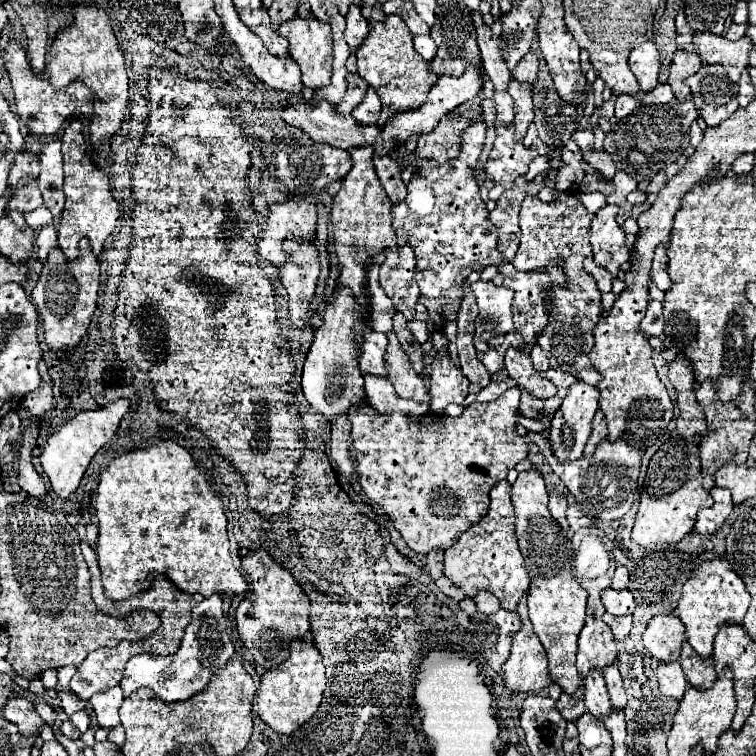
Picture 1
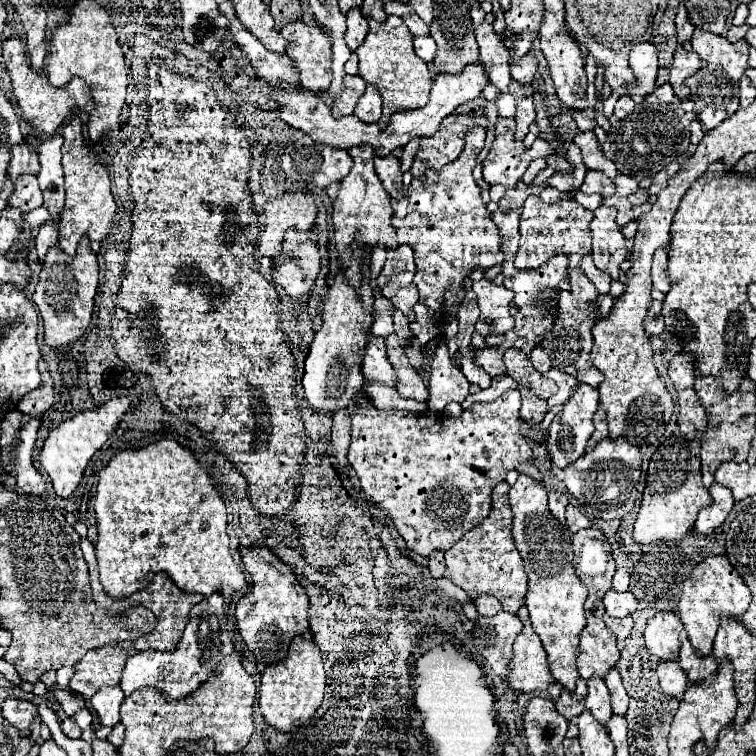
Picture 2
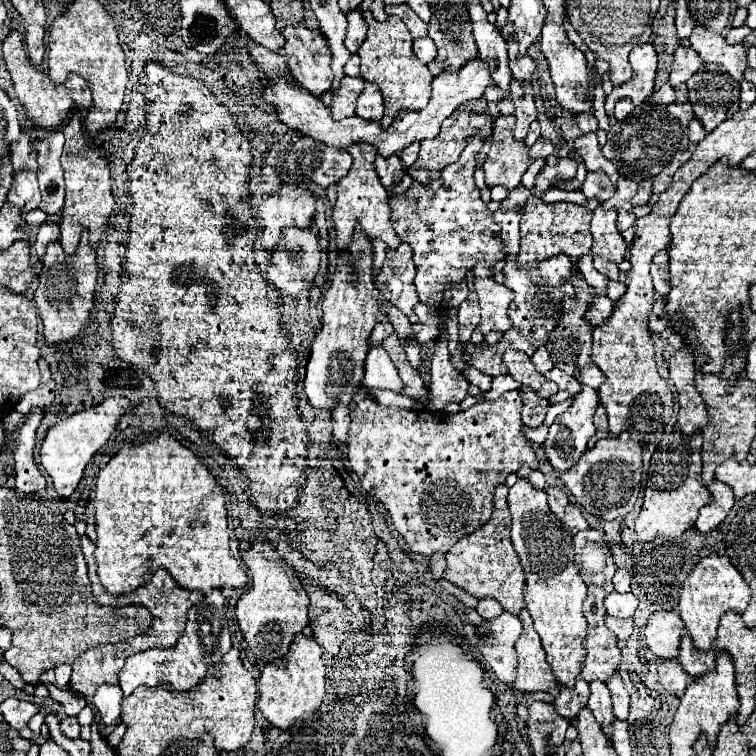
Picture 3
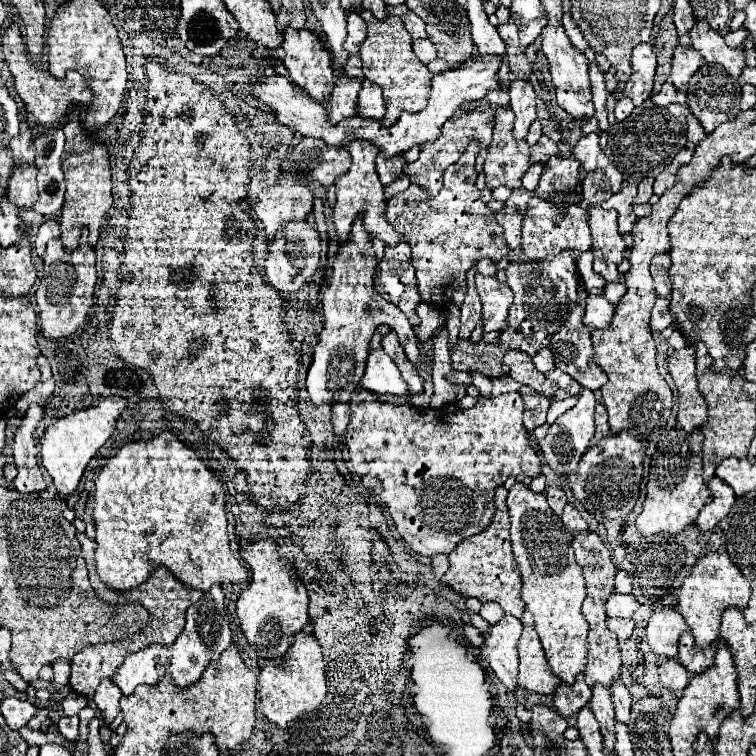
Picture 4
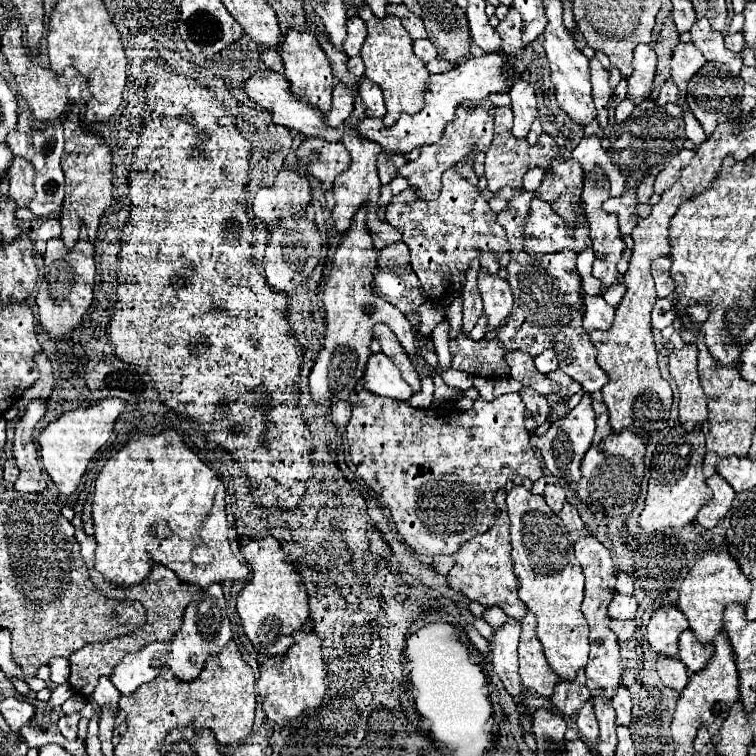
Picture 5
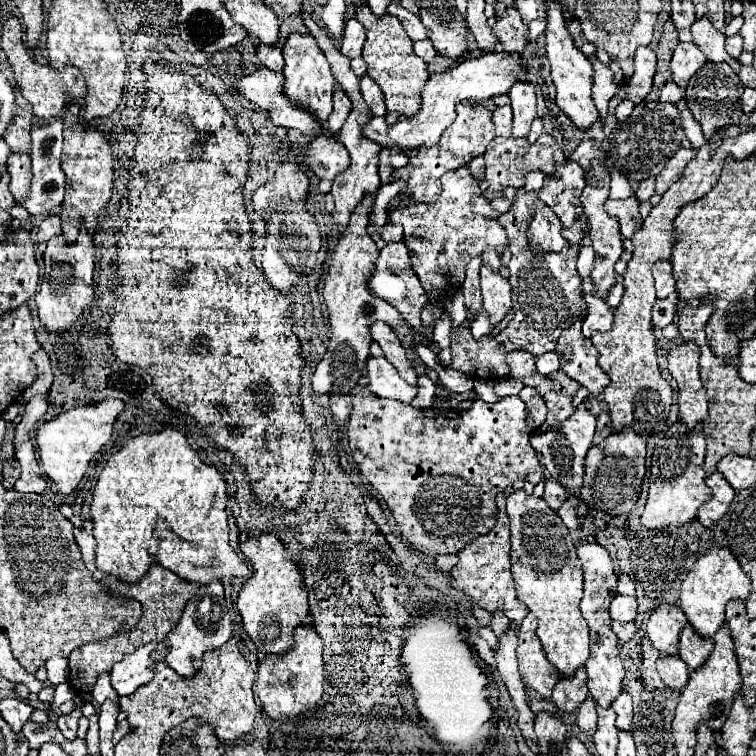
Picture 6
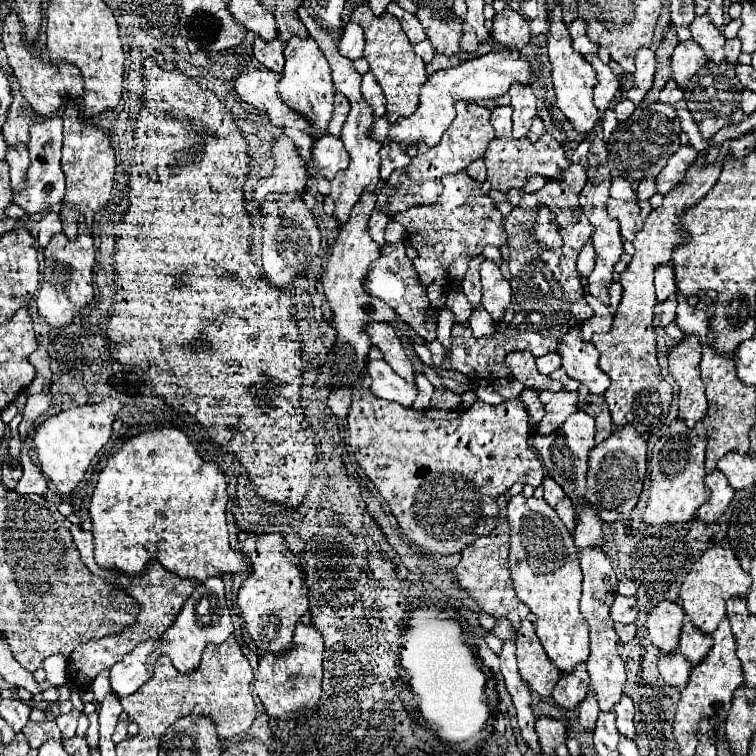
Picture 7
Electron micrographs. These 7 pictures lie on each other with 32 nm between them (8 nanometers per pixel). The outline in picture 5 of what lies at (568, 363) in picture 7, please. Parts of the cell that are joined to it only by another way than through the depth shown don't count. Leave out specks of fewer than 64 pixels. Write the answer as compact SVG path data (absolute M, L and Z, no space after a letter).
M576 308L572 312L570 324L558 332L552 350L556 352L558 368L580 382L586 392L594 394L602 390L602 386L608 382L608 376L596 364L596 348L582 326L582 316L584 308Z

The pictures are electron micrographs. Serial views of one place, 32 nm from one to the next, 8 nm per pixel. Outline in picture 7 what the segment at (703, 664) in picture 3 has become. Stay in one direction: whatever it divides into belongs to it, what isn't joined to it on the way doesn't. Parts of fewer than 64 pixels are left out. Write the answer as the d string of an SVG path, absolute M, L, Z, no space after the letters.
M686 622L680 636L680 654L690 660L692 666L698 666L708 652L712 650L712 636L704 636L692 622Z

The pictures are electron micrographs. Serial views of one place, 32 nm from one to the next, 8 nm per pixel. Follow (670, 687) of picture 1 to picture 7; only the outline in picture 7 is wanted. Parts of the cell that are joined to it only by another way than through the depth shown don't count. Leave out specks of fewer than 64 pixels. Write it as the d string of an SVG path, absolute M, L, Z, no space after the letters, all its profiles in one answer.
M680 652L664 654L658 660L658 670L660 670L662 680L666 684L676 686L676 688L680 688L678 684L686 684L688 682L688 676L690 676L690 664L688 664L688 660Z

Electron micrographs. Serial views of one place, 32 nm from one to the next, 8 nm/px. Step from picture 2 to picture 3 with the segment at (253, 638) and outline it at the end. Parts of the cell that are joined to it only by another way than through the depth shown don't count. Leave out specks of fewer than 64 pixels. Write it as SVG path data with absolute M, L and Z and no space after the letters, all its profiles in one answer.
M266 542L240 544L240 556L249 580L246 585L250 584L250 588L240 596L236 604L238 626L252 654L260 654L260 660L268 664L276 658L282 658L288 652L288 646L292 644L294 636L308 626L310 600L296 572L276 554L274 546Z

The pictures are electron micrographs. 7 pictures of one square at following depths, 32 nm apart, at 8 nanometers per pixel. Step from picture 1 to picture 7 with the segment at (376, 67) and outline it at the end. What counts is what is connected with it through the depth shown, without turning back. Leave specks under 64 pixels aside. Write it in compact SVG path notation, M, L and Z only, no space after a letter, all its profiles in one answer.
M358 4L350 18L354 18L362 28L366 36L366 48L364 48L364 58L370 64L370 72L376 76L378 84L384 90L386 98L386 118L389 123L394 123L399 117L408 117L414 108L418 108L420 102L420 88L428 80L426 74L426 64L420 60L420 56L414 54L412 42L408 36L404 36L404 30L400 22L390 16L388 12L382 16L374 16L368 4Z

